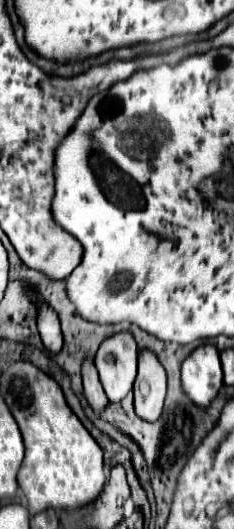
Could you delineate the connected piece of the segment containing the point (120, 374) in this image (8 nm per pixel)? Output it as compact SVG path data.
M129 332L107 338L97 356L95 366L109 402L121 402L131 390L137 376L139 350Z

